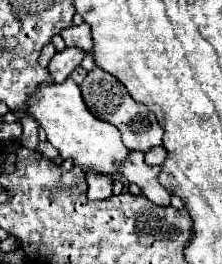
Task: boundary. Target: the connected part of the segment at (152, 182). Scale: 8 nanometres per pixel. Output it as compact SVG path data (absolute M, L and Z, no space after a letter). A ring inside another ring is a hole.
M131 152L119 166L121 176L127 182L133 182L141 188L141 192L159 206L169 206L169 192L159 184L157 174L159 168L147 166L143 162L143 152Z

